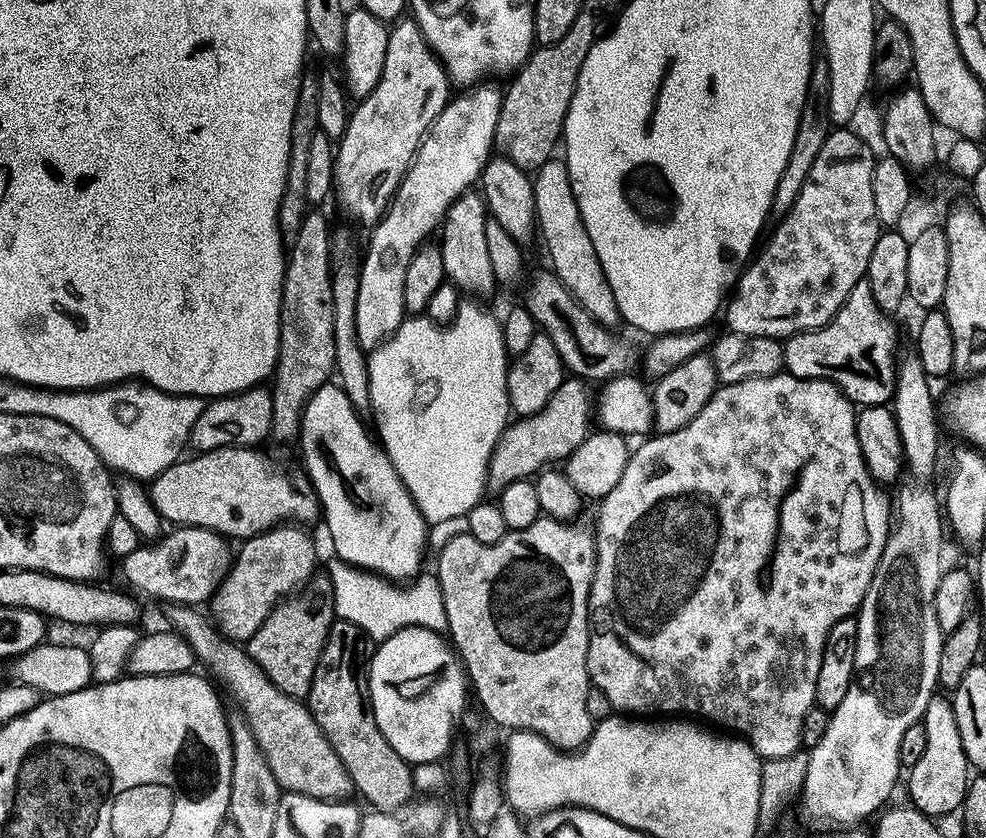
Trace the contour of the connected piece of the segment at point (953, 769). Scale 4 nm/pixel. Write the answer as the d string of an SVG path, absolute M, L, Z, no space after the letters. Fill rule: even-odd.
M937 694L930 698L922 723L926 732L926 750L907 773L908 796L917 810L941 818L963 805L970 783L970 765L966 750L962 750L962 730L958 730L958 718L947 695Z

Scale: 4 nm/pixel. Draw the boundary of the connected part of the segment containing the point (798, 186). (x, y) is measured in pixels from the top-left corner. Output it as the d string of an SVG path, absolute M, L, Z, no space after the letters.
M823 58L813 59L806 102L802 106L802 114L798 118L798 130L794 134L794 146L790 150L790 158L786 162L786 170L782 170L782 178L778 178L778 186L774 190L771 211L773 217L783 218L794 206L794 202L802 190L802 182L806 182L806 177L810 175L810 170L814 166L814 158L818 158L818 150L822 150L826 138L834 130L834 125L830 118L829 86L830 70L828 69L827 61Z

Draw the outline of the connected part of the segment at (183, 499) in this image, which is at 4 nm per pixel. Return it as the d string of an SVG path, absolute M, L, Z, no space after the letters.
M259 447L251 448L219 448L193 455L193 460L181 458L166 470L162 470L151 481L150 497L160 515L161 521L172 526L186 528L209 528L225 538L237 536L243 542L260 532L269 532L271 528L285 522L295 522L300 526L308 526L312 519L321 515L320 499L312 489L307 475L303 471L288 473L280 464L275 464Z

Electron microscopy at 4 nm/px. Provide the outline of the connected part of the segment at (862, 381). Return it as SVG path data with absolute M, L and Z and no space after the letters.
M867 279L860 280L850 290L846 302L834 314L829 324L815 328L809 332L799 332L797 336L789 336L783 341L784 368L791 376L807 380L829 380L842 389L844 395L853 405L887 405L896 394L896 328L891 324L889 313L883 312L874 302L874 294L870 294Z

